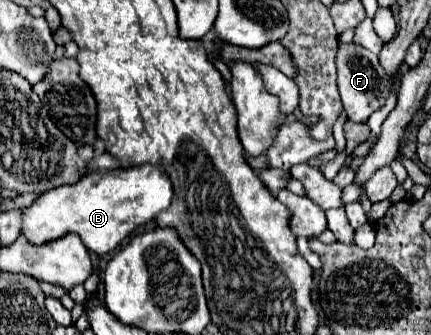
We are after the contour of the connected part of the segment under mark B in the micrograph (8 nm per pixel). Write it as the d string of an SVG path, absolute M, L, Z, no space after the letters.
M145 164L109 172L95 172L83 176L75 184L65 184L39 196L29 208L23 210L21 232L33 244L43 244L61 238L67 232L75 232L91 252L101 256L119 246L119 242L137 226L153 220L159 212L167 210L171 198L173 186L163 166Z

